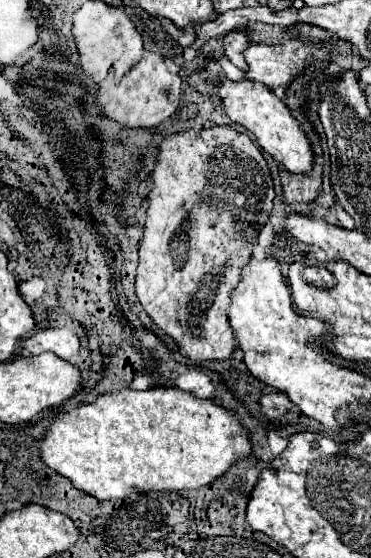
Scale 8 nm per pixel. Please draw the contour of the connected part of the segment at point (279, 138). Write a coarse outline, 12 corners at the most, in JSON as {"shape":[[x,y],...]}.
{"shape":[[222,80],[232,122],[286,170],[308,174],[312,142],[292,110],[252,80]]}

